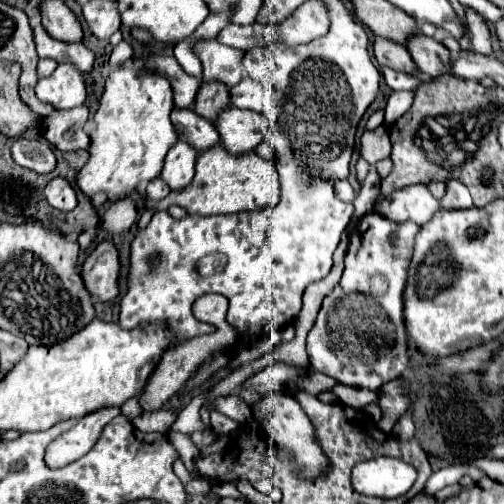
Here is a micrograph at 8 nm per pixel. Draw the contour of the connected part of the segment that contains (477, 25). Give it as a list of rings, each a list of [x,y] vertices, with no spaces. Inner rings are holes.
[[[466,8],[466,22],[470,28],[474,50],[480,54],[492,54],[492,46],[490,46],[492,44],[492,32],[490,32],[488,22],[476,10],[470,10],[470,8]]]

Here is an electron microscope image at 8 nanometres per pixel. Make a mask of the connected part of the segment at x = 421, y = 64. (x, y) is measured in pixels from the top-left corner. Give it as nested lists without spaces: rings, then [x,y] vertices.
[[[414,34],[406,40],[406,48],[412,56],[412,60],[416,62],[418,70],[430,78],[438,78],[440,74],[448,74],[450,72],[450,52],[436,42],[434,38],[428,38],[424,34]]]

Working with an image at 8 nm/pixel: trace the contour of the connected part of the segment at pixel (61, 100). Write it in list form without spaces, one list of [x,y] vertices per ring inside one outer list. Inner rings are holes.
[[[59,63],[54,74],[40,78],[36,84],[36,96],[54,108],[76,108],[88,98],[84,74],[70,63]]]

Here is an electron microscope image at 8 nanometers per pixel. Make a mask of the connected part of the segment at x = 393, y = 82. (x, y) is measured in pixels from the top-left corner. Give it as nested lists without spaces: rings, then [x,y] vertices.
[[[382,68],[382,74],[384,74],[384,80],[386,84],[392,88],[392,90],[402,90],[402,88],[412,88],[415,84],[415,88],[420,85],[419,79],[416,75],[404,74],[404,72],[396,72],[396,70],[390,70],[390,68]]]

